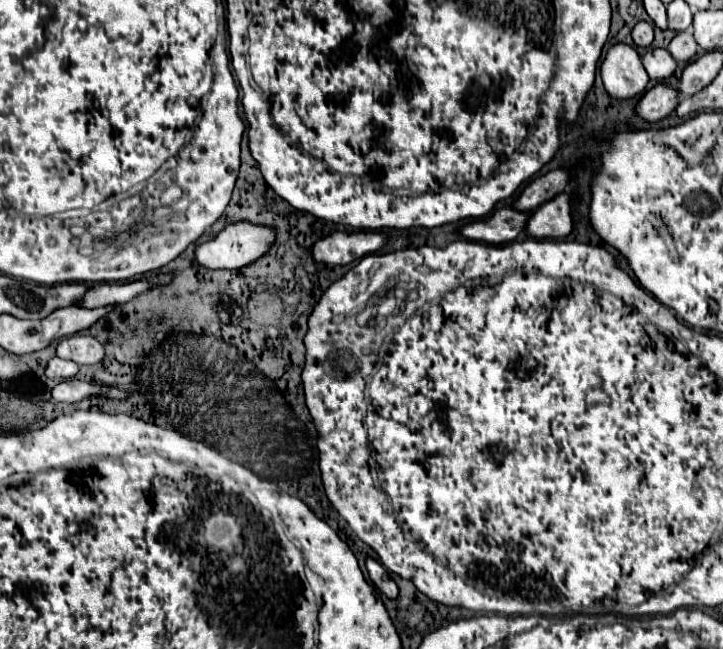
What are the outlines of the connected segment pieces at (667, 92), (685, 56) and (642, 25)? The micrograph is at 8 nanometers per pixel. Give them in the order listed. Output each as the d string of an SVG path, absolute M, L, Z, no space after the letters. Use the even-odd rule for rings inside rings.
M657 83L637 103L637 113L649 123L671 115L679 105L679 91L669 83Z
M685 31L685 33L677 33L673 37L673 41L669 43L669 51L675 59L679 61L689 61L693 59L693 55L697 53L697 41L693 39L693 33Z
M639 21L635 27L633 27L633 43L637 47L649 47L653 43L653 25L647 23L647 21Z

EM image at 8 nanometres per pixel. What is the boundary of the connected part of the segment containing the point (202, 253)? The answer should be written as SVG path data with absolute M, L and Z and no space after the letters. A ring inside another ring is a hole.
M237 221L229 223L225 229L221 229L213 239L201 243L195 249L195 259L193 265L201 265L205 269L241 269L259 257L263 257L275 243L277 233L273 227L267 225L257 225L251 221Z

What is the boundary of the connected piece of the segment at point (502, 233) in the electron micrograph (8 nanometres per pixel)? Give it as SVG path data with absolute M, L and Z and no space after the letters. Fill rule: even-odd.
M503 207L503 209L493 211L485 219L471 221L459 227L459 233L471 241L485 241L491 245L501 245L521 235L521 229L525 229L527 217L529 213L519 213L511 207Z

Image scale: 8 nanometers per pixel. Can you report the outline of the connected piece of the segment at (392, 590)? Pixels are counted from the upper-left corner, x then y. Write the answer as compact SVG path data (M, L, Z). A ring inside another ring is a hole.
M373 557L367 559L367 571L369 571L371 581L375 583L375 587L377 587L381 593L385 593L385 595L391 597L391 599L397 597L397 593L399 593L397 583L393 581L393 577L385 571L385 567L383 567L377 559L373 559Z

